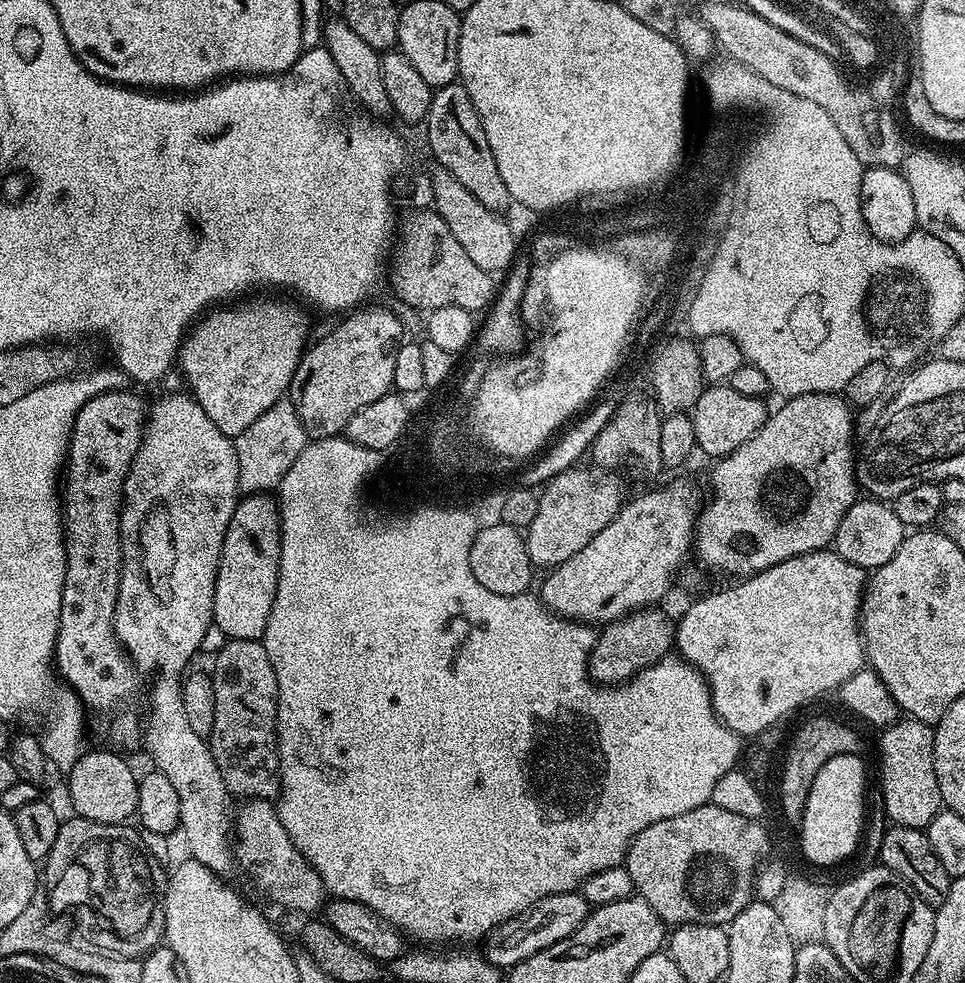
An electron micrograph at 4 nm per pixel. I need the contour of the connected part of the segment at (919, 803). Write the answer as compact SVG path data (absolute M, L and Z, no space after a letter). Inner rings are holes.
M897 719L895 724L883 729L880 736L880 792L884 795L884 812L893 825L901 828L927 829L928 824L942 810L938 778L934 774L934 728L921 720Z

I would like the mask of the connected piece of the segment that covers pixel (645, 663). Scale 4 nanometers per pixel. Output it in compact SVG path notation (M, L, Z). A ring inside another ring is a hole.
M660 606L642 608L639 612L631 612L612 624L603 625L599 629L596 645L592 647L592 652L588 655L589 677L601 686L615 686L631 680L643 668L649 668L659 660L665 659L674 648L674 620L671 620L662 609L663 607Z

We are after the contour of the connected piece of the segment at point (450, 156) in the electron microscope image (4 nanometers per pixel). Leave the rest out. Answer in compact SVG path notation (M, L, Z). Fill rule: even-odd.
M453 82L433 91L427 124L428 148L436 159L435 163L450 170L450 174L454 174L454 178L458 178L458 182L462 182L462 186L466 186L486 210L507 213L508 204L513 203L512 195L506 190L506 182L502 182L502 174L498 174L494 150L490 150L490 142L486 142L486 130L482 130L478 110L474 110L474 102L470 102L470 94L466 94L463 84Z

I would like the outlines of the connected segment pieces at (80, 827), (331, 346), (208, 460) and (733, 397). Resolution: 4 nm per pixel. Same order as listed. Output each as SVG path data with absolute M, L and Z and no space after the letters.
M71 818L72 820L65 819L61 823L60 829L58 830L58 838L54 842L54 846L50 850L46 861L46 867L43 869L42 880L46 885L46 891L48 894L48 903L53 909L56 908L60 912L68 912L73 908L78 915L81 916L80 924L84 927L84 932L93 940L97 949L103 950L109 954L115 954L120 958L143 958L152 951L153 948L157 947L164 940L164 886L166 883L166 868L156 861L154 853L148 849L148 844L143 840L145 837L141 835L135 827L129 826L127 823L122 824L103 824L102 822L90 822L89 820L81 820L79 818Z
M361 306L348 315L337 328L332 328L320 341L313 343L300 358L294 378L286 393L297 412L301 424L312 440L324 440L328 436L338 436L348 425L348 419L358 410L378 402L378 398L389 395L393 391L394 358L405 339L404 324L388 308L368 308Z
M172 392L169 396L160 396L156 401L151 401L150 407L146 412L146 423L144 426L144 437L140 443L138 454L128 471L128 477L124 479L124 495L122 497L122 507L120 510L120 549L122 550L122 562L120 563L120 585L118 586L118 602L114 610L114 630L116 637L120 639L120 644L124 647L128 657L141 673L156 672L156 677L152 680L152 697L148 700L148 721L142 724L142 748L148 751L148 756L152 759L151 767L155 771L166 774L170 778L170 783L174 785L174 791L178 793L178 803L180 803L182 814L180 815L179 831L184 832L184 840L188 843L187 855L193 860L197 860L202 866L206 866L210 871L217 874L228 874L234 864L234 797L229 792L226 782L222 778L222 770L218 770L218 762L214 762L214 754L209 741L205 737L194 734L190 722L186 722L186 709L182 707L180 697L180 685L182 683L182 673L189 667L188 659L199 650L204 644L204 639L208 636L208 628L213 627L212 607L214 606L214 594L216 593L216 575L220 565L220 555L222 554L222 542L226 538L226 530L230 526L230 518L234 514L238 501L242 493L239 486L238 476L238 456L235 453L233 437L222 434L214 422L202 410L202 406L197 402L196 397L191 394L183 396L180 392Z
M726 382L705 387L698 402L690 409L697 449L711 458L728 456L738 450L742 442L754 438L754 434L758 434L758 430L768 421L770 408L764 403L761 397L738 394L738 390Z

